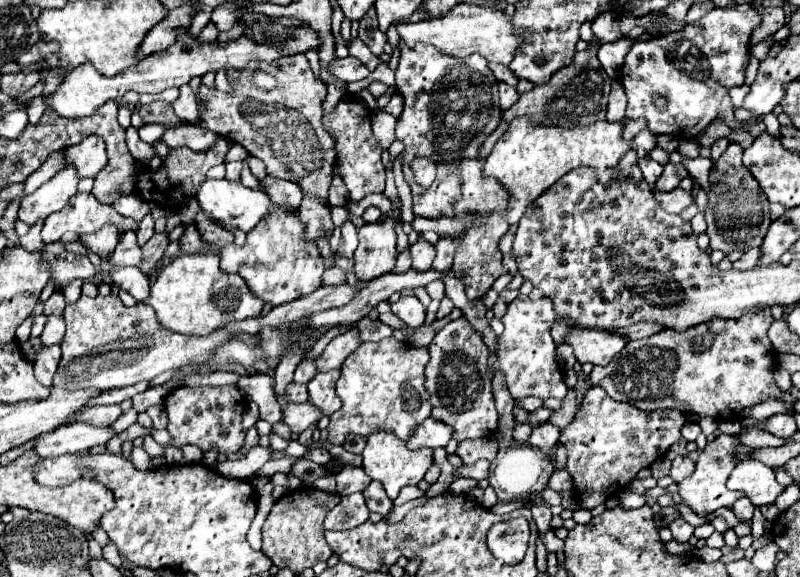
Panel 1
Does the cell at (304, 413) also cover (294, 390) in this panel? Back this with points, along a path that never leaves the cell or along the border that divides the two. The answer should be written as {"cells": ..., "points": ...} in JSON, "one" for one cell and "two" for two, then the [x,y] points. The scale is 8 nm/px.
{"cells":"two","points":[[289,403],[300,404],[308,401]]}

